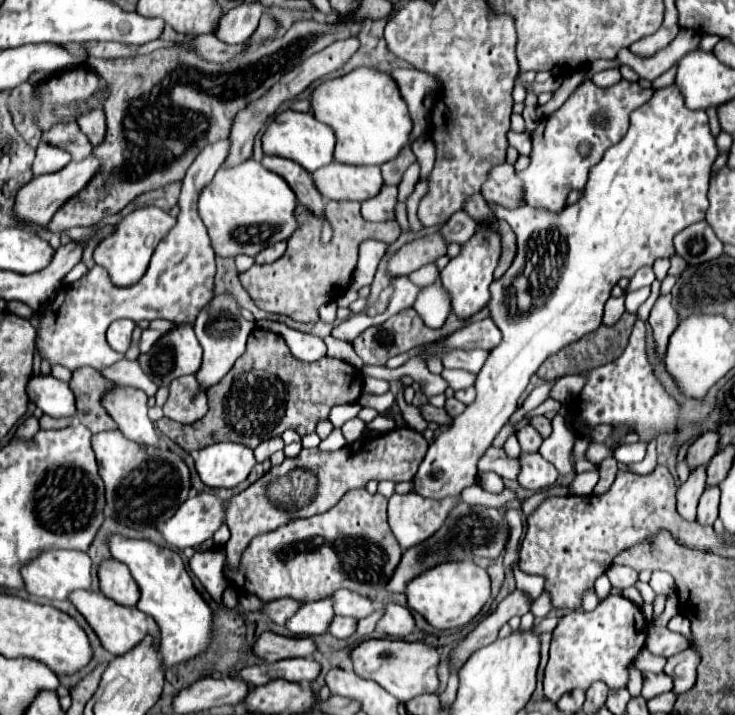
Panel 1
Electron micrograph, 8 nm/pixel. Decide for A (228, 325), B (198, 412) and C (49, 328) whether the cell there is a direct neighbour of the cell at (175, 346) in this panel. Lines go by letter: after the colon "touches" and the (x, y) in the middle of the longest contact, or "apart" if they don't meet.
A: touches (201, 348)
B: touches (179, 376)
C: touches (183, 323)

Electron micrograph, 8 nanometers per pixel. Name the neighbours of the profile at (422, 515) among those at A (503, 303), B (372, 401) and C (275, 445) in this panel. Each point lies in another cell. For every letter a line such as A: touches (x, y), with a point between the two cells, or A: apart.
A: touches (432, 498)
B: apart
C: apart

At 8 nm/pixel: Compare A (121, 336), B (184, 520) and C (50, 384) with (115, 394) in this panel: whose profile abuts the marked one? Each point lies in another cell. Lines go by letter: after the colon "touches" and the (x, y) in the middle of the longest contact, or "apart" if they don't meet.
A: apart
B: apart
C: apart

